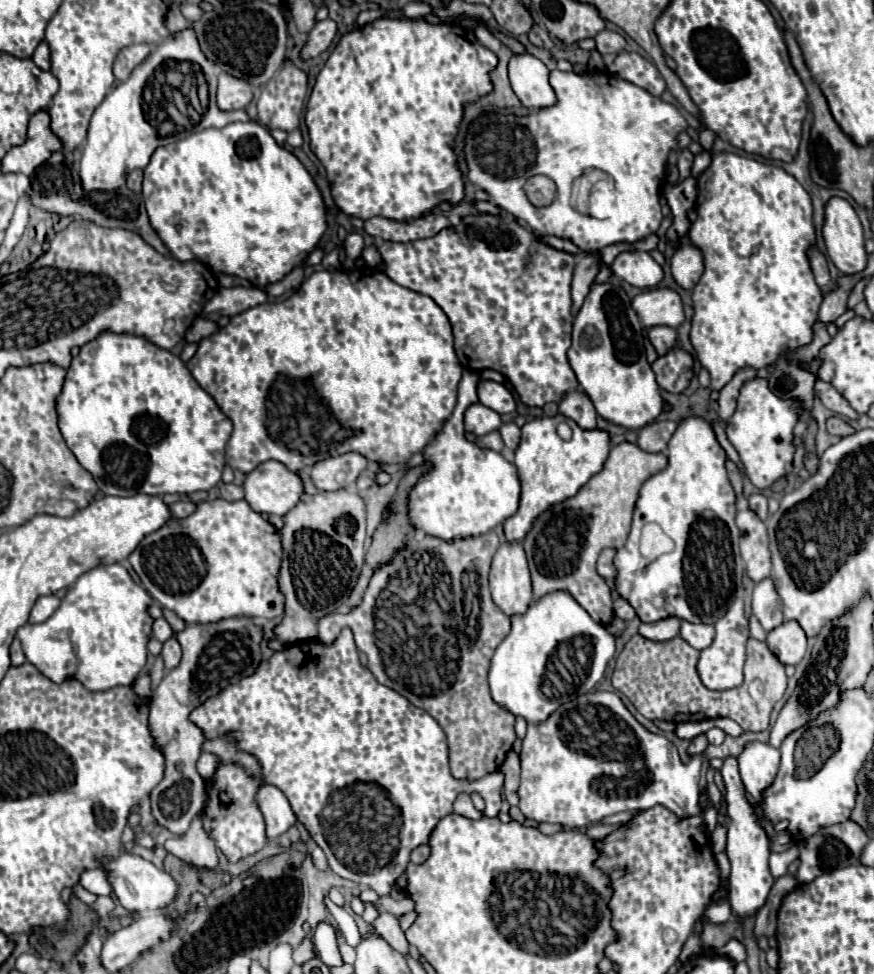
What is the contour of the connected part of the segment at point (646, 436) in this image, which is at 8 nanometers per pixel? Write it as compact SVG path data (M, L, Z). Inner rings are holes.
M671 420L647 424L645 428L641 428L637 442L647 452L665 452L675 428L677 428L677 422L671 422Z

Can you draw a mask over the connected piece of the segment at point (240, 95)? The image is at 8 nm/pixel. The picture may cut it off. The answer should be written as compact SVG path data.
M227 72L219 76L219 88L217 88L217 104L221 110L239 110L245 108L253 100L253 86L243 80L235 78Z

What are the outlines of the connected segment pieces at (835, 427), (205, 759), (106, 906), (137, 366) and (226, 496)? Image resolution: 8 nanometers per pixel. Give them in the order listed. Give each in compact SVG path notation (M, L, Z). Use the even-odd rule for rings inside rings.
M829 418L827 420L827 432L829 434L833 434L833 436L839 436L839 438L845 438L845 436L849 436L849 434L853 434L855 430L845 422L845 420L841 420L841 418Z
M203 752L203 754L199 756L199 760L197 760L197 772L199 772L203 778L209 778L209 776L213 776L217 764L219 764L219 760L217 760L215 754Z
M99 896L99 898L97 898L97 902L93 904L93 910L97 910L99 918L109 916L109 914L113 912L113 908L115 908L115 902L113 902L113 898L111 898L111 896Z
M103 332L99 338L91 340L89 344L81 346L81 352L73 358L73 364L67 370L67 378L65 378L65 386L61 396L57 398L57 410L59 410L59 428L61 434L67 442L67 446L71 448L71 452L75 454L75 458L79 460L79 464L89 470L95 480L97 486L101 488L101 492L109 494L109 496L133 496L133 494L149 494L149 496L163 496L163 494L191 494L197 490L211 490L219 480L221 480L221 472L225 466L225 444L231 436L233 424L231 420L223 414L223 410L217 406L215 398L211 394L207 394L191 376L191 372L187 370L187 366L181 362L179 356L171 354L169 350L161 350L155 344L147 342L141 336L133 336L133 334L113 334L113 332Z
M221 484L221 498L223 500L241 500L243 498L243 488L235 486L235 484Z

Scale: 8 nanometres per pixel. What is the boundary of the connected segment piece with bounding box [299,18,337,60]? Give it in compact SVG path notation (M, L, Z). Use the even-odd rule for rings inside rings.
M323 20L323 22L317 22L311 32L309 32L309 38L305 42L305 46L301 48L301 58L303 60L309 60L309 58L315 58L319 56L321 52L325 52L329 48L329 44L333 42L333 36L337 32L337 26L333 20Z

